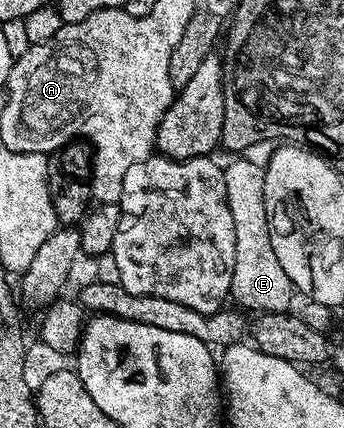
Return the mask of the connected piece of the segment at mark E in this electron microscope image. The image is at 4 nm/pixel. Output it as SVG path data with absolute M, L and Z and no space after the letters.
M249 158L230 159L233 161L223 168L227 202L231 206L231 218L235 218L235 270L231 278L231 300L234 305L250 313L253 311L253 314L287 312L294 307L295 289L271 247L267 210L263 202L265 170L260 163L257 165L255 161L245 159Z

